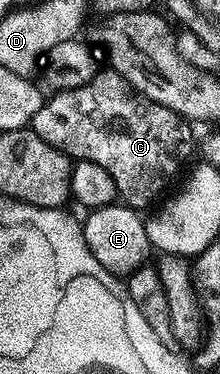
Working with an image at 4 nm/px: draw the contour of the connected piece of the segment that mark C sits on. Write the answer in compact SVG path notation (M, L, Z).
M99 71L83 86L69 90L58 90L43 102L41 111L33 115L29 129L37 134L45 143L61 150L66 157L78 161L97 163L107 170L116 183L116 191L122 204L130 205L136 211L143 211L146 205L160 200L159 192L171 181L171 176L183 165L183 160L191 153L190 124L179 117L169 107L161 107L161 103L150 101L114 71Z

